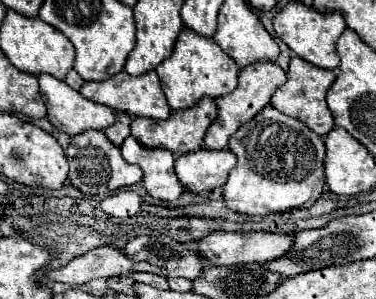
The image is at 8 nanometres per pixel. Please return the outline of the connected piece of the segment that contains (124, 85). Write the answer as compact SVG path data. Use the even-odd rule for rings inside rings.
M118 72L116 76L112 76L110 80L104 82L84 82L84 86L80 88L80 94L92 102L110 106L112 110L122 110L130 116L144 116L144 118L152 118L152 120L168 120L170 116L170 106L164 98L164 92L160 88L160 80L158 74L146 72L142 76L130 76L128 72Z

